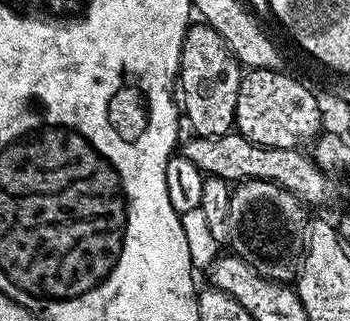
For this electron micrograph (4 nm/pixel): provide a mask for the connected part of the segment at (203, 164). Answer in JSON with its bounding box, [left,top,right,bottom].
[180,131,332,207]

